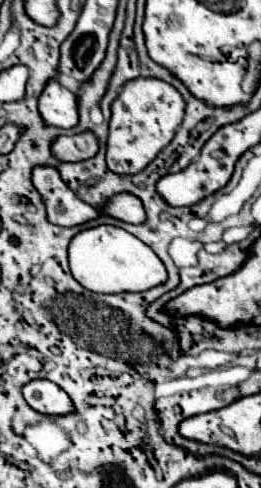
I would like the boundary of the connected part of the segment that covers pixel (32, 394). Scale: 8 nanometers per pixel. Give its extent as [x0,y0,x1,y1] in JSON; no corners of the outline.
[24,380,74,416]

